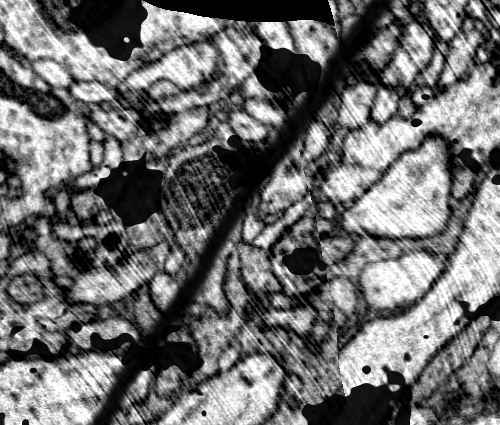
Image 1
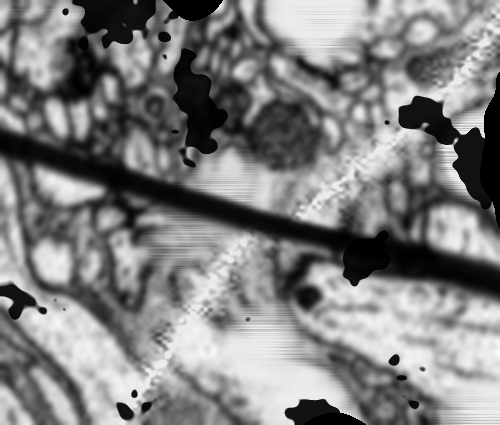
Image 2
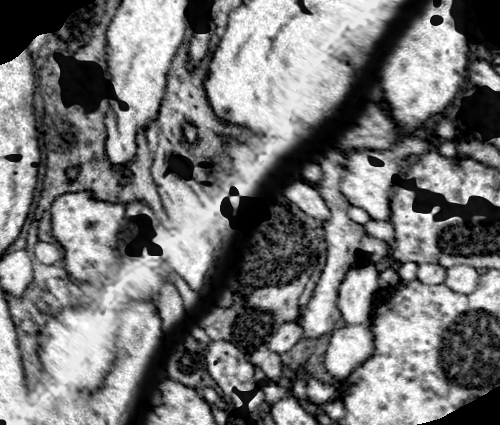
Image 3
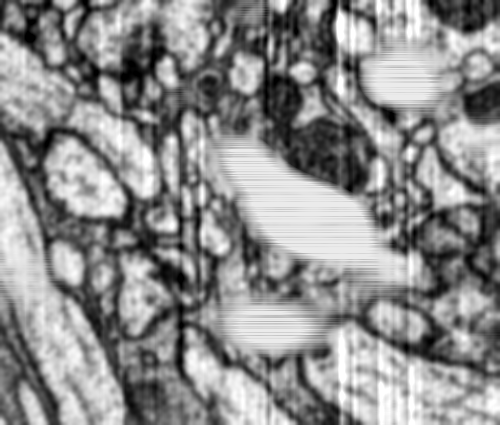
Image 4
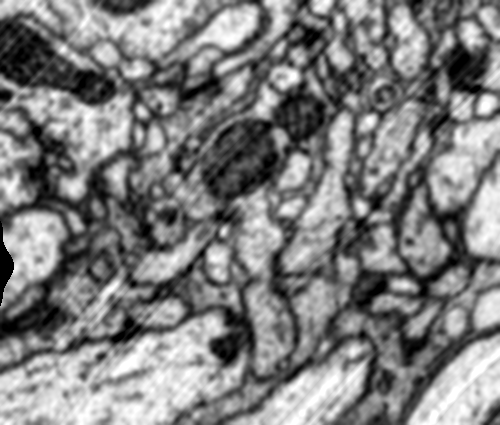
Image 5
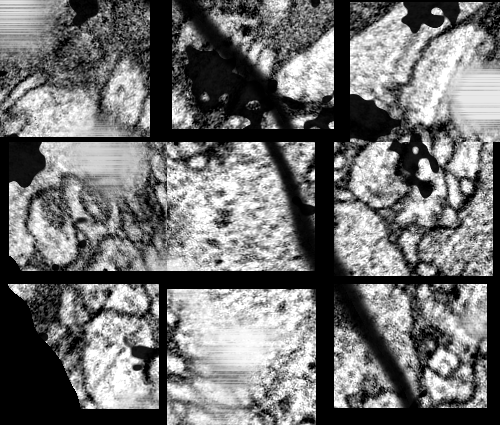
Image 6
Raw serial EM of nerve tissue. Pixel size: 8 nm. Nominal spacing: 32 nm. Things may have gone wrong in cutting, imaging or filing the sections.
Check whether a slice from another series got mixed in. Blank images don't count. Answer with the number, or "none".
6

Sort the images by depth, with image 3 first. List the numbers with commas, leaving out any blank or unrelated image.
3, 4, 2, 5, 1

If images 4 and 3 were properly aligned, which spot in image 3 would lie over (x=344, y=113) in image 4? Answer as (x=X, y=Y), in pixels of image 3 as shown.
(x=317, y=279)

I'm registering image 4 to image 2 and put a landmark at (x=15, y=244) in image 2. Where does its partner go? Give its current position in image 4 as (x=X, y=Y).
(x=32, y=230)

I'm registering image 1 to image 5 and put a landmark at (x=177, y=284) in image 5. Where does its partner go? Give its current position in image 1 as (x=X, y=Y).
(x=119, y=308)

